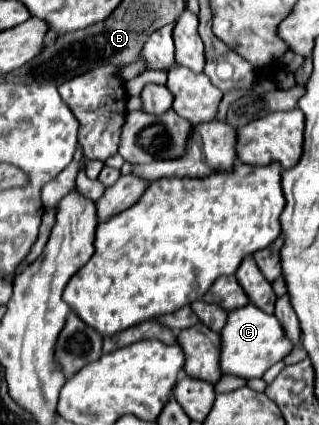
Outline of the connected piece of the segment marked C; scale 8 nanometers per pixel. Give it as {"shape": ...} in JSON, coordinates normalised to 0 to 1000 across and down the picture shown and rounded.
{"shape":[[[796,718],[721,732],[702,774],[690,779],[690,873],[696,882],[746,882],[765,892],[821,887],[840,864],[884,849],[915,826],[909,798],[884,784],[884,769],[859,741],[815,732]]]}

